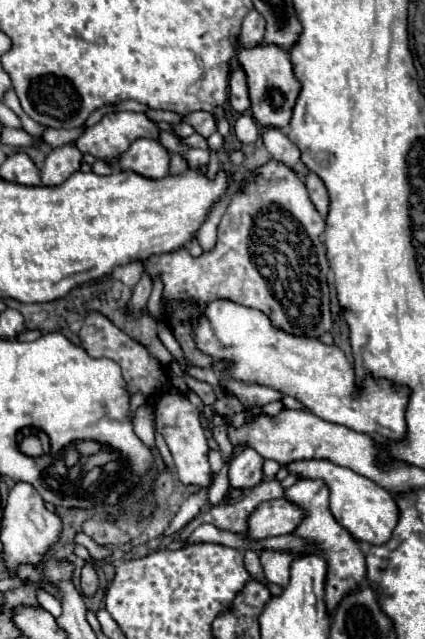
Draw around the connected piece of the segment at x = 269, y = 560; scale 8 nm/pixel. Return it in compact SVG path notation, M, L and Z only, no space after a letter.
M263 550L259 554L261 558L261 566L265 572L265 578L273 584L279 584L281 588L289 586L289 570L291 570L291 562L301 558L305 554L301 552L279 552L279 550Z

